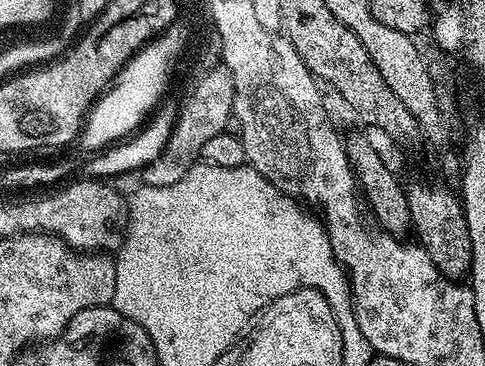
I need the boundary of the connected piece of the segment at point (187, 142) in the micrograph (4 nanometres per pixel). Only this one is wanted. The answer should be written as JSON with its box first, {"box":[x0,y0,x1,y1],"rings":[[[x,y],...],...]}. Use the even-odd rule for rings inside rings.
{"box":[143,66,236,186],"rings":[[[215,66],[193,87],[196,94],[188,98],[188,105],[183,112],[176,114],[176,125],[172,127],[166,146],[162,146],[158,158],[144,165],[143,186],[170,186],[173,182],[179,182],[186,175],[186,170],[190,170],[200,160],[202,146],[206,146],[206,141],[229,127],[233,119],[232,103],[236,93],[230,70],[223,66]]]}

